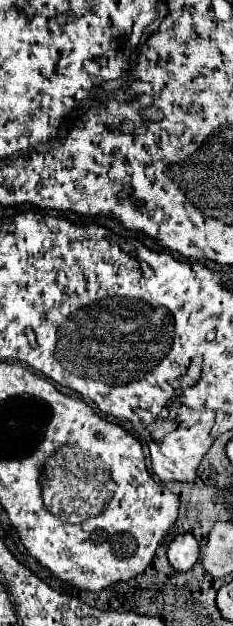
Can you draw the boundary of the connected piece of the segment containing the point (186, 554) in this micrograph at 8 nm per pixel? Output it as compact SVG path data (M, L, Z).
M191 533L177 535L167 549L169 563L175 571L189 571L199 559L199 543Z

